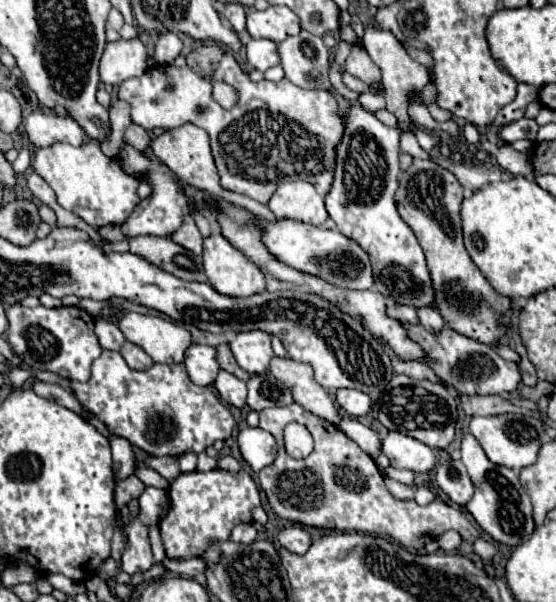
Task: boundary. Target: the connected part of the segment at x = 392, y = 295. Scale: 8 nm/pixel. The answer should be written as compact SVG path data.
M352 105L346 111L346 133L336 153L336 173L330 193L326 195L328 215L334 219L340 233L356 241L370 257L374 269L374 289L398 305L436 307L434 289L428 273L424 251L402 221L396 209L394 191L398 189L400 177L400 137L412 133L410 123L398 123L398 127L386 127L370 111L360 105Z

